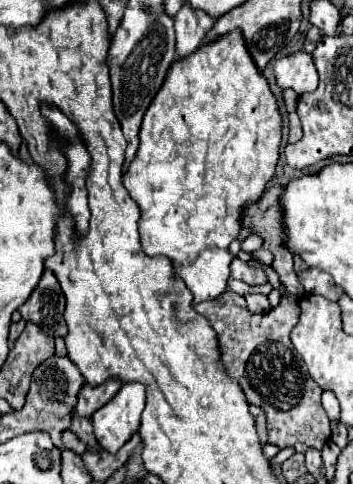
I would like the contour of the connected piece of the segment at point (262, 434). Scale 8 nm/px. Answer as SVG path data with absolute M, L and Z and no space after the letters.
M251 405L251 415L255 417L255 425L257 425L257 433L259 433L259 443L261 445L265 445L267 443L267 429L265 429L265 413L259 409L259 407L255 407L255 405Z

